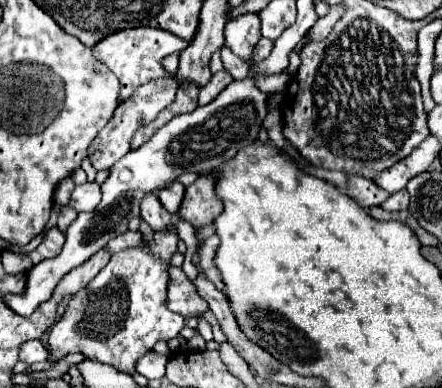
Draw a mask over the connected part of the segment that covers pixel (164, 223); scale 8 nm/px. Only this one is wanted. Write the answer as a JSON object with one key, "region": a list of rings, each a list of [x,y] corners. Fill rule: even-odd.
{"region":[[[147,195],[143,199],[143,209],[141,209],[141,219],[145,219],[153,231],[165,231],[171,227],[177,227],[179,217],[173,213],[167,213],[163,205],[159,203],[157,195]]]}

